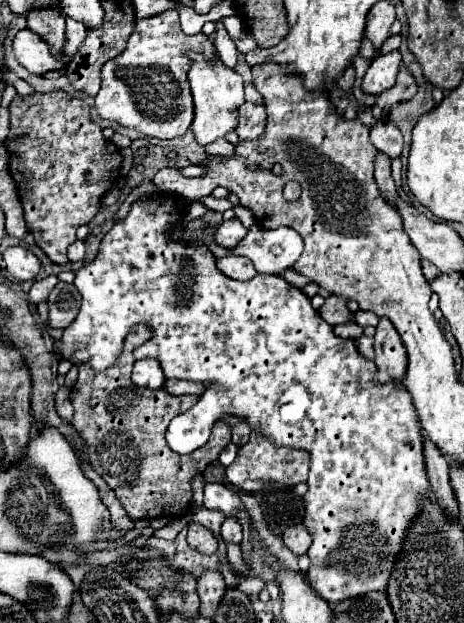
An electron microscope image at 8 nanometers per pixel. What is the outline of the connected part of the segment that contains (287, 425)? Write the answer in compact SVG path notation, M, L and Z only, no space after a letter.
M158 194L154 198L140 200L140 202L132 204L128 216L114 224L114 228L102 240L100 252L94 258L94 262L82 266L76 272L74 286L78 288L78 292L82 296L82 306L80 306L78 318L64 330L64 336L58 340L60 358L70 360L76 366L90 364L96 372L102 372L118 360L118 356L122 352L122 342L124 342L130 326L134 326L138 322L152 324L152 328L154 328L152 340L148 340L140 348L134 348L134 358L136 360L146 358L146 356L158 358L166 378L180 378L180 380L194 380L194 382L208 384L208 390L200 396L200 400L188 412L176 416L170 422L170 426L166 430L166 442L168 442L170 450L174 450L176 454L190 454L196 448L204 446L208 436L210 436L210 430L212 430L214 422L218 418L222 418L224 414L236 414L236 416L244 418L252 428L258 426L260 432L266 438L272 438L280 446L294 446L294 448L308 450L312 460L310 461L307 480L308 492L304 496L306 498L306 522L304 522L304 526L308 528L310 536L312 536L312 546L308 550L308 558L312 562L310 570L308 570L310 586L328 604L336 604L344 598L352 598L352 596L358 596L358 594L368 594L368 592L374 592L374 590L384 592L386 582L390 578L390 566L394 566L394 558L398 556L398 550L402 548L402 538L406 538L406 534L404 534L406 526L410 526L410 522L414 522L414 518L418 516L420 504L424 502L424 496L428 494L428 488L430 488L428 478L426 478L426 468L424 468L424 454L422 454L422 430L418 426L418 416L416 416L416 410L410 402L410 394L404 390L402 384L380 386L380 384L372 382L374 374L376 374L374 362L368 362L366 358L362 358L352 340L344 340L344 338L336 336L334 328L310 306L310 298L304 292L300 292L298 288L290 286L284 278L268 276L268 274L256 274L248 282L230 280L216 268L216 258L208 252L206 246L194 248L194 246L186 246L186 244L170 240L170 236L168 236L170 226L182 224L182 222L184 222L182 198Z

